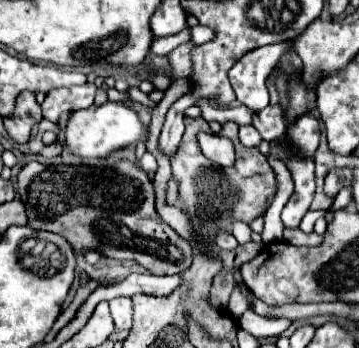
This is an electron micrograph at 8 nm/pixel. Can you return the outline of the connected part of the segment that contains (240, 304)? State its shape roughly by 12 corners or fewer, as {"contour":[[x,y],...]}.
{"contour":[[238,288],[231,293],[227,306],[234,317],[249,309],[249,299]]}

